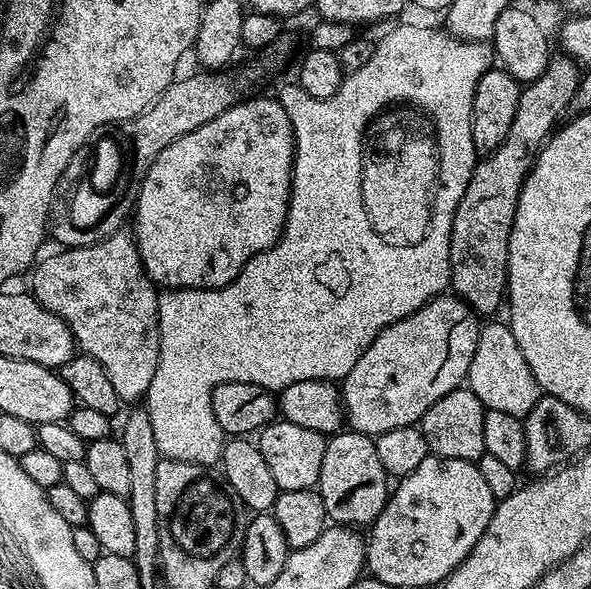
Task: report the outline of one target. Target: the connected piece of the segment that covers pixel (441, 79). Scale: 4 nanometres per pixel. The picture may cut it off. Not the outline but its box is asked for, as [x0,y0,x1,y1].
[147,25,495,467]

